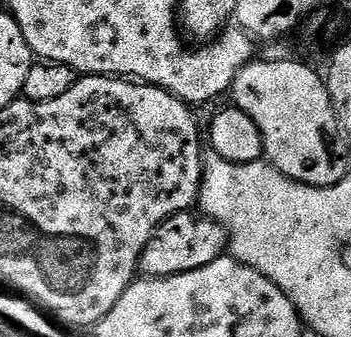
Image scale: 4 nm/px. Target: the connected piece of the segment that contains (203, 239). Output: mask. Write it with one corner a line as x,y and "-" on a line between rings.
181,211
172,215
150,237
146,249
140,254
139,270
145,276
161,279
166,275
177,275
194,269
202,269
225,254
228,235
224,226
215,219
192,211

